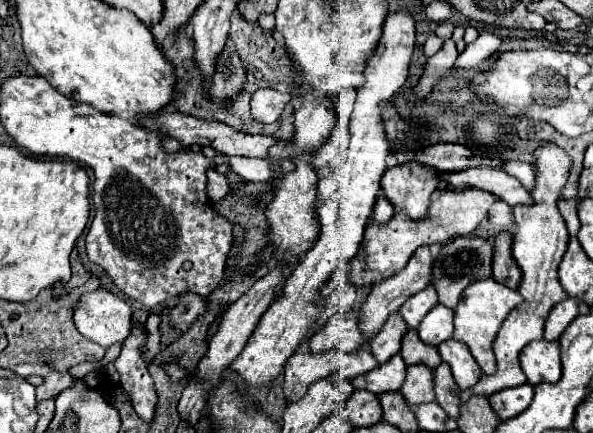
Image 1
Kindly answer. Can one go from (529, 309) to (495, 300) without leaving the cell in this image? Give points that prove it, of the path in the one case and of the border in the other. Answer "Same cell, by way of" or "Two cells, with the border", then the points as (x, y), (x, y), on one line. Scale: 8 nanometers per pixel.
Two cells, with the border (483, 375), (495, 374), (497, 370), (493, 343), (508, 314), (523, 302), (522, 295), (518, 291)

